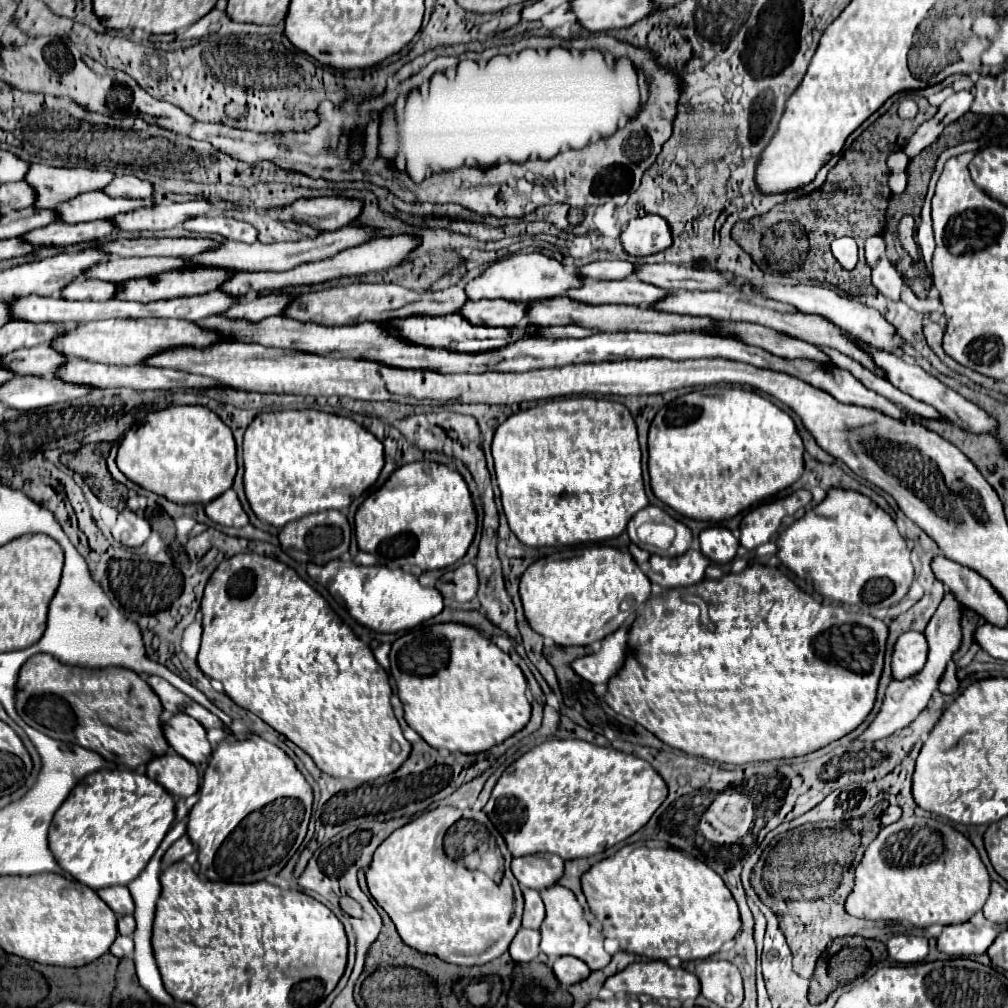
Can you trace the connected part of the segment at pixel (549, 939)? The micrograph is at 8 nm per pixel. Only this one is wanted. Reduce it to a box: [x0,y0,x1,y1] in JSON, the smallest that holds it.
[540,885,612,971]

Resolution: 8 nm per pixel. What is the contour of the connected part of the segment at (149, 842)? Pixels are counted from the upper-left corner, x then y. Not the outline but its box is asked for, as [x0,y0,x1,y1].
[48,769,176,889]

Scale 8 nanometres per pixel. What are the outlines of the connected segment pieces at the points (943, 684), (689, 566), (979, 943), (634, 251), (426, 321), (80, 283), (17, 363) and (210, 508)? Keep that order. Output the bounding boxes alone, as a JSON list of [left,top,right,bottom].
[[940,661,958,695],[648,549,710,589],[938,921,996,955],[620,215,672,255],[390,313,538,353],[62,277,118,301],[2,345,68,377],[206,489,248,527]]

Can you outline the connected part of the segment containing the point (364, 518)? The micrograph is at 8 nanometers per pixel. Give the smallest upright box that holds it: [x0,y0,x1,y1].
[356,461,476,571]

